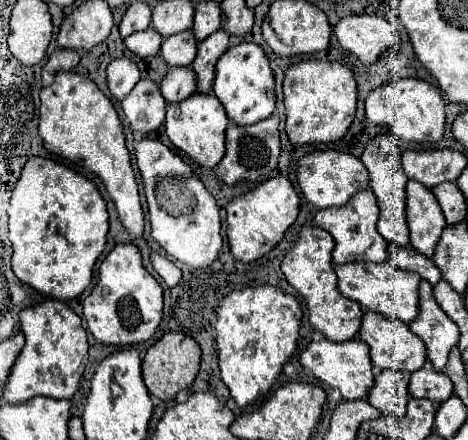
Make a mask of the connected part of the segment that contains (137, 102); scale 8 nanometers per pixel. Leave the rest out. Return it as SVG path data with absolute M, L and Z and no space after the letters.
M141 78L137 86L121 100L121 110L135 134L147 136L159 130L165 120L165 100L161 98L159 84Z

